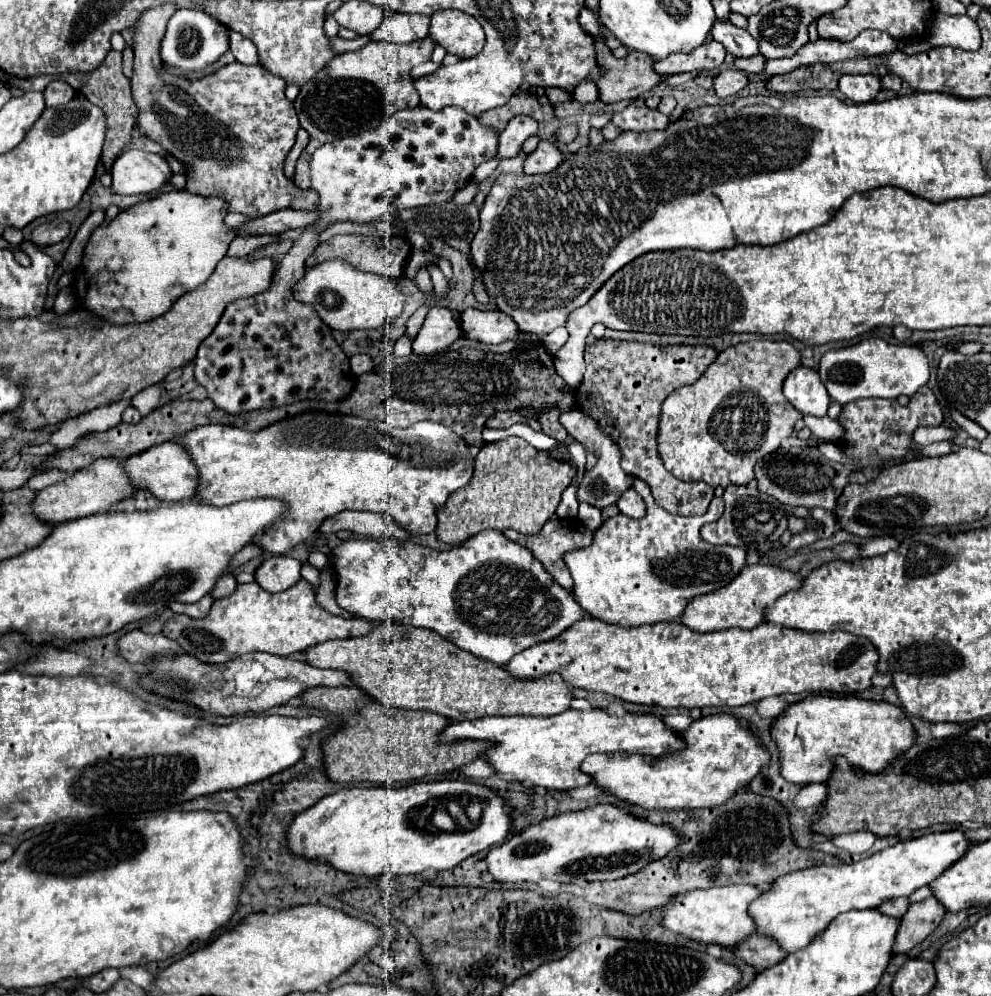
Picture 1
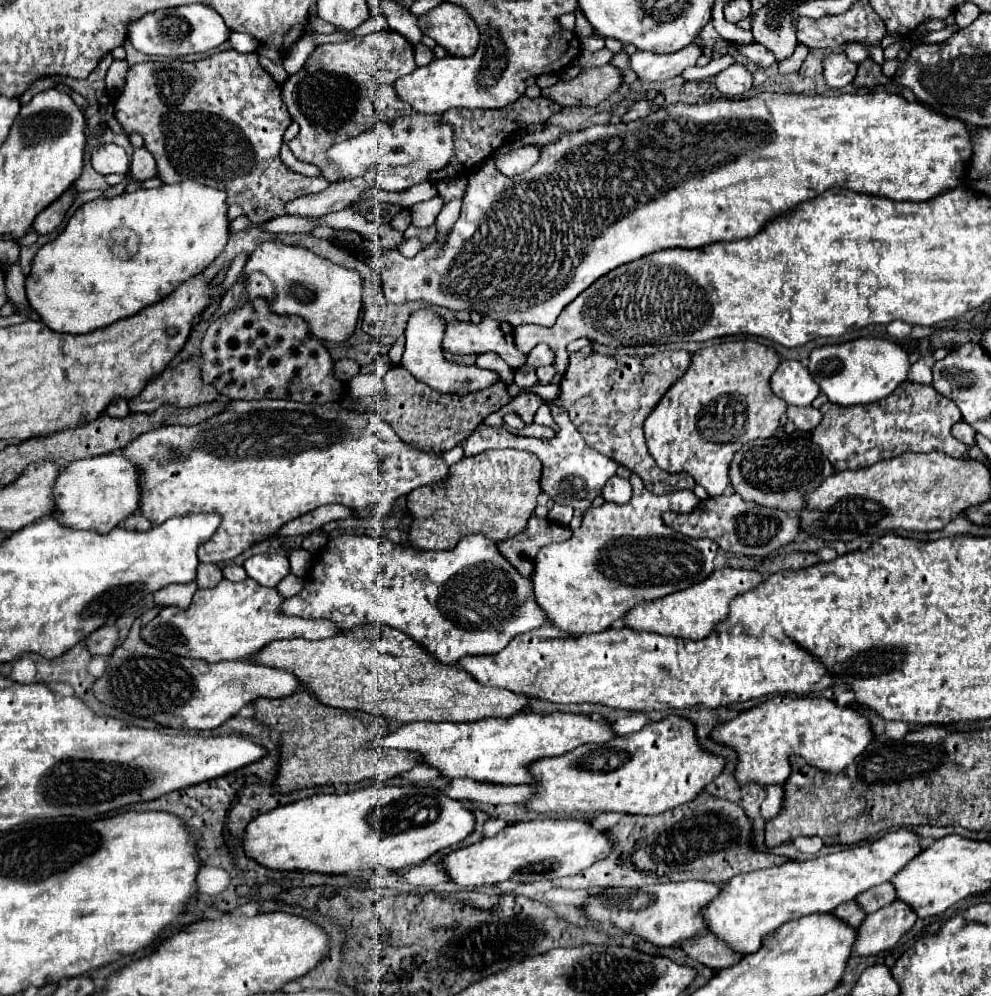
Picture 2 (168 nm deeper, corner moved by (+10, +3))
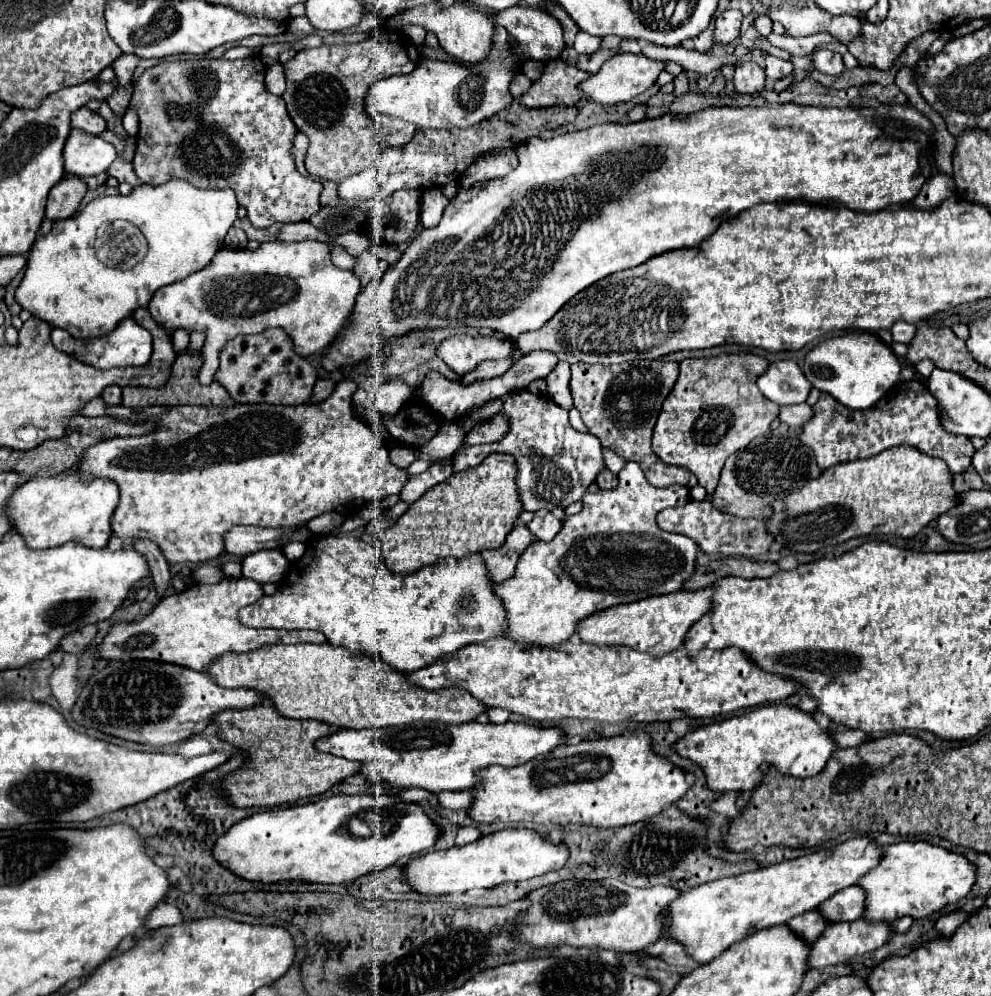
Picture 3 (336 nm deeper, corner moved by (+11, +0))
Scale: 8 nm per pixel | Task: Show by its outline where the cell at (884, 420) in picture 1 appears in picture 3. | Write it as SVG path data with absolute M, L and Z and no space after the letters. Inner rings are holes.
M921 379L897 383L885 397L879 399L877 405L869 407L869 411L849 411L849 407L841 407L841 403L829 399L829 395L821 395L813 405L813 417L803 425L799 439L813 449L817 465L821 469L849 459L865 459L885 449L907 443L925 455L945 459L951 475L959 475L969 469L971 457L975 453L969 437L949 435L941 429L937 399L933 399Z

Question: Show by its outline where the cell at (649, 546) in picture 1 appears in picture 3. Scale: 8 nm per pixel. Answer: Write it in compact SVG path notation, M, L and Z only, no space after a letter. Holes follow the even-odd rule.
M629 461L619 471L619 485L613 491L587 491L583 495L583 509L577 515L565 517L561 531L551 541L533 541L519 557L513 577L501 583L491 583L507 613L505 637L521 645L559 645L575 633L575 625L581 619L597 611L619 603L633 603L651 595L679 591L683 581L689 579L695 571L695 553L699 547L685 535L665 533L659 529L655 517L661 509L679 507L687 501L687 487L653 487L635 461Z

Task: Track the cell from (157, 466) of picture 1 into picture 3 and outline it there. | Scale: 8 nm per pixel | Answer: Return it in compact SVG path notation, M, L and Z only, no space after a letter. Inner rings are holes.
M67 471L53 477L31 479L23 483L17 491L13 491L13 499L9 499L9 519L13 519L13 529L25 539L25 545L29 549L49 549L69 541L101 549L107 545L111 537L111 515L117 503L119 503L119 489L113 481L95 479L91 475L83 475L77 471Z

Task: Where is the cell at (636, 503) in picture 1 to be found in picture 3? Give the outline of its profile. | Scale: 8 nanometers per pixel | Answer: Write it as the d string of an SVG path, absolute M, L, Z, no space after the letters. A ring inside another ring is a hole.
M609 469L599 471L599 475L597 475L595 481L597 481L597 485L603 487L603 489L613 489L613 487L617 487L617 475L611 473Z

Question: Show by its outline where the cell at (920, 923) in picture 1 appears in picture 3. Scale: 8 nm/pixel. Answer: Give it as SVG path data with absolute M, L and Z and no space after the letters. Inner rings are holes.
M903 917L903 919L897 919L893 923L867 923L867 921L857 919L853 923L833 923L833 925L827 925L825 931L813 943L809 943L807 965L813 967L813 969L823 969L823 967L829 967L829 965L843 963L843 961L847 961L851 957L863 955L867 951L875 951L875 949L879 949L881 945L887 943L891 927L897 933L905 933L911 927L911 923L913 923L913 919Z

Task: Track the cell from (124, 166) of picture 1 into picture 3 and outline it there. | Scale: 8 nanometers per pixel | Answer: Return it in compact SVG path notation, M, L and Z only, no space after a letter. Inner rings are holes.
M71 127L69 139L63 147L63 167L71 175L87 177L107 171L107 167L117 159L117 151L111 143L103 141L99 135L85 135Z

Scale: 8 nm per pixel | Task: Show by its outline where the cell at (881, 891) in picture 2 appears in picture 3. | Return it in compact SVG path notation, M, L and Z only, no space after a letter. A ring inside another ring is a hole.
M845 887L845 891L837 891L837 895L825 899L825 903L817 907L817 911L827 923L839 923L859 919L863 907L865 907L865 893L859 887Z

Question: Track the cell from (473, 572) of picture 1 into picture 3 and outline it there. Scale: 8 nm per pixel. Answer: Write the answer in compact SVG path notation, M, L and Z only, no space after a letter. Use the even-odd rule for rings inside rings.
M321 535L321 537L313 537L307 545L307 551L305 555L297 561L297 563L291 563L291 569L287 573L287 577L279 583L277 591L273 595L265 595L265 599L253 603L251 607L243 607L241 609L241 623L245 623L245 627L267 627L267 629L313 629L313 631L321 631L327 641L331 645L337 645L337 647L345 647L345 649L351 649L353 653L367 653L367 655L373 655L377 659L381 659L383 663L389 663L393 669L401 671L401 673L409 673L409 671L415 671L415 669L423 669L431 663L435 663L439 657L443 655L449 655L469 643L481 643L485 639L493 639L493 637L501 637L503 631L505 631L505 611L501 607L501 601L497 599L497 595L491 591L491 579L487 577L485 573L485 563L481 563L481 555L469 555L469 557L461 557L461 559L455 559L455 557L445 557L445 559L439 559L437 563L431 563L431 565L425 565L421 567L419 571L411 573L411 575L397 575L397 573L391 573L383 561L381 561L381 555L377 551L377 547L373 545L367 545L355 537L337 537L337 535Z

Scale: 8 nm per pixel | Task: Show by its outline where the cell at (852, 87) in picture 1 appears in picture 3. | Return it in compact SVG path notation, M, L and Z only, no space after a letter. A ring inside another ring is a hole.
M817 49L813 53L813 61L815 61L815 69L825 75L841 75L845 71L841 55L835 55L833 51L827 49Z

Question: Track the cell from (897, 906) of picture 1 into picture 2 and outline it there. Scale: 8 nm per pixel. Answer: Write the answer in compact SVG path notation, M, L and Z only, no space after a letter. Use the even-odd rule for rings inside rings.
M846 902L846 904L842 904L840 908L834 910L834 914L836 914L838 918L842 918L844 922L848 922L850 926L858 926L858 924L862 924L862 920L868 916L868 914L862 912L862 910L858 908L858 904L854 904L854 902Z

